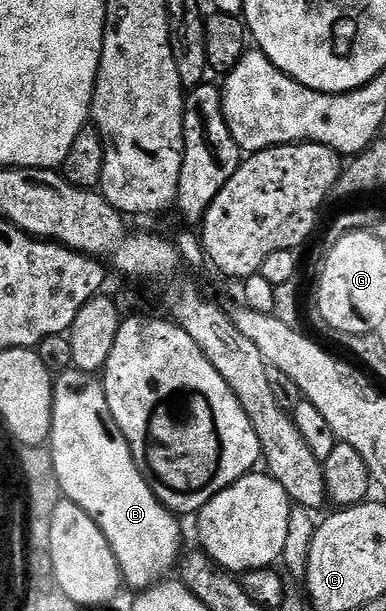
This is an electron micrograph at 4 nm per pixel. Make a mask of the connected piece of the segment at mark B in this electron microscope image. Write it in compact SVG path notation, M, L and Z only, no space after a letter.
M75 370L67 372L55 377L52 402L50 455L52 470L56 474L61 493L79 508L86 510L90 518L94 518L106 542L110 542L114 550L114 558L118 562L120 575L127 587L128 584L132 588L140 588L136 590L151 590L157 587L163 581L160 579L170 575L176 563L176 567L181 563L179 524L181 521L152 493L152 487L137 466L136 459L132 457L132 451L122 430L118 430L110 414L103 383L95 375L86 372Z

